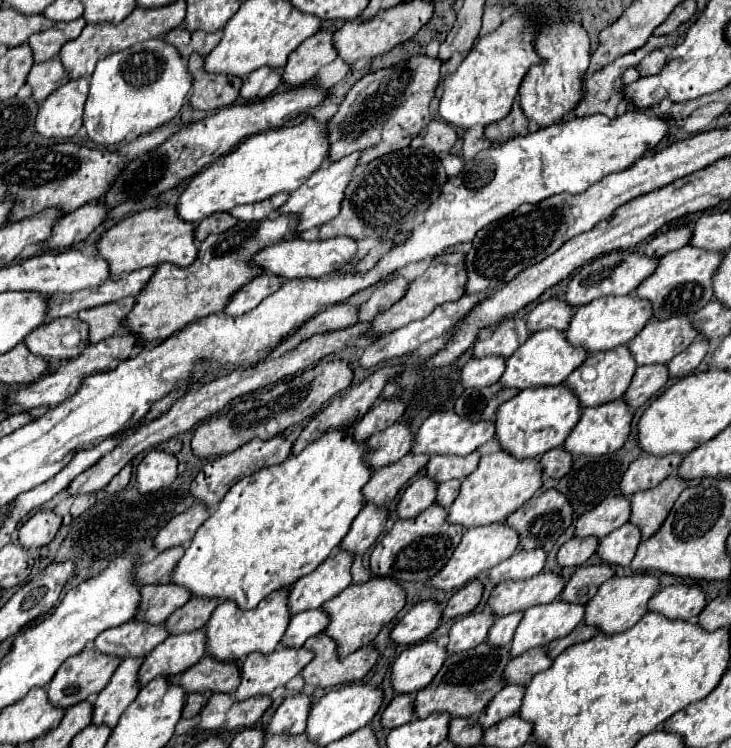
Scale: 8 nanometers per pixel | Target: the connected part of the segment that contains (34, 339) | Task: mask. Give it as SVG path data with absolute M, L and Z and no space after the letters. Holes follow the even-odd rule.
M67 316L67 318L55 318L51 322L41 324L35 332L27 334L27 348L41 358L59 358L59 360L69 360L75 358L81 352L81 346L87 344L87 324L77 320L75 316ZM77 330L81 334L81 342L75 348L63 348L61 338L63 334Z

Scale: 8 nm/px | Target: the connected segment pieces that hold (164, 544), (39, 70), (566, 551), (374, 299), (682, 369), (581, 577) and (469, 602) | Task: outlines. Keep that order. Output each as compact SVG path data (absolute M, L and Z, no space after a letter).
M193 504L187 512L175 516L173 520L167 522L165 528L159 530L155 538L155 546L167 550L191 540L197 528L207 520L207 516L209 516L209 508L203 508L203 504Z
M59 58L33 64L29 78L27 78L27 84L33 88L33 98L37 102L45 100L51 92L55 92L67 82L69 82L69 76Z
M595 536L571 538L569 542L565 542L561 546L561 550L557 554L557 562L561 568L581 566L597 552L597 546L599 546L599 538L595 538Z
M395 276L387 284L375 288L371 298L365 304L361 304L359 320L361 322L371 322L377 314L389 310L395 302L399 302L405 296L407 286L409 286L409 282L403 276Z
M697 338L687 350L677 354L669 362L669 376L671 378L681 378L681 376L691 374L703 362L707 352L709 352L709 340L707 338Z
M609 564L581 566L567 582L561 598L567 602L575 602L575 604L587 604L599 590L599 586L613 576L615 576L615 572Z
M473 580L469 584L465 584L447 602L447 606L443 610L443 620L453 620L453 618L469 614L481 602L481 596L483 596L483 584L479 580Z

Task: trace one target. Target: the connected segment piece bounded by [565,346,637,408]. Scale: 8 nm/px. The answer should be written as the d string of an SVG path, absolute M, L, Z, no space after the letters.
M619 346L619 348L613 348L613 350L607 350L607 352L599 352L599 354L591 354L583 366L593 366L595 372L597 372L597 378L593 380L583 380L581 376L581 368L577 368L567 380L565 384L579 396L583 408L589 408L589 406L599 406L599 404L605 404L605 402L611 402L613 398L621 398L625 394L625 390L629 388L631 384L631 378L637 370L637 362L635 358L631 356L629 348L627 346Z

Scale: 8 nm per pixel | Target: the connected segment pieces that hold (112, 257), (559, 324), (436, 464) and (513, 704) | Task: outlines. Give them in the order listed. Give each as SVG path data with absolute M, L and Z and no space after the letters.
M155 206L143 212L137 212L109 230L105 230L97 242L97 256L107 260L111 276L121 276L145 266L157 266L169 262L175 266L189 266L197 258L197 246L193 244L193 226L179 220L175 208Z
M551 298L551 300L537 304L529 312L527 322L529 322L531 332L539 332L539 330L547 330L547 328L557 328L557 330L565 332L569 328L571 318L573 318L571 304L567 304L565 300L559 300L559 298Z
M473 452L469 456L451 456L451 454L433 456L427 464L427 476L435 478L437 482L447 482L453 478L463 480L479 466L479 458L481 458L479 452Z
M509 684L505 686L491 702L489 706L477 716L479 718L479 724L483 728L489 728L513 714L519 712L519 704L521 704L521 696L523 696L523 688L525 686L519 686L519 684Z

